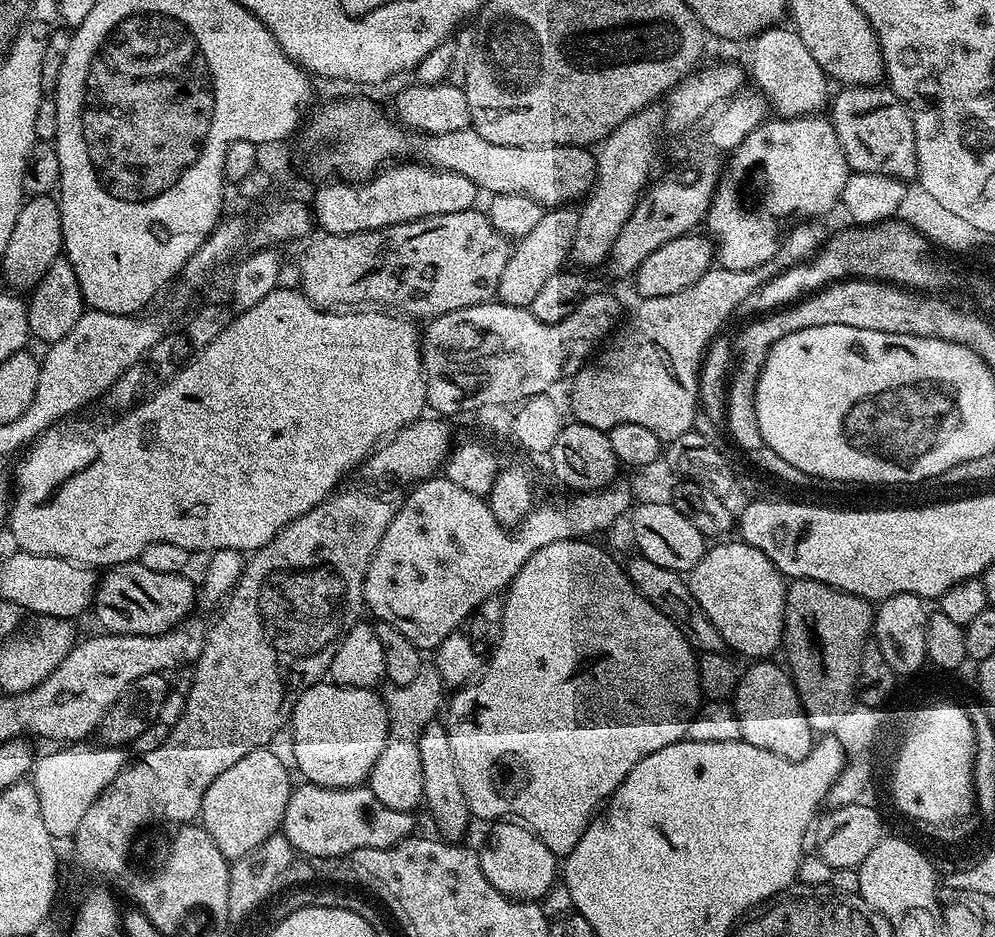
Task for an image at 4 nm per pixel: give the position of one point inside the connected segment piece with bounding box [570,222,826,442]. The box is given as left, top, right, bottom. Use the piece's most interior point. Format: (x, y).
(648, 372)

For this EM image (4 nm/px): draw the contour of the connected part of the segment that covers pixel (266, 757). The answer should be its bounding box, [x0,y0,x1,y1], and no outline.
[199,746,294,861]

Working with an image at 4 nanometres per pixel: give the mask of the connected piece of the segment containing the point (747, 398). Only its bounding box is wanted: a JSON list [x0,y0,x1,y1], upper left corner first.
[726,280,976,454]

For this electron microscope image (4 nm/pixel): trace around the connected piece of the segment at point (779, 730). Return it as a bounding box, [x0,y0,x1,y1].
[734,658,814,760]

